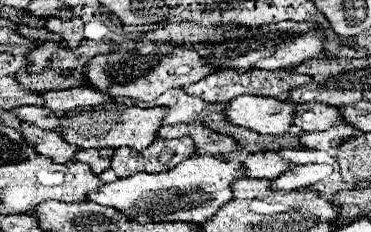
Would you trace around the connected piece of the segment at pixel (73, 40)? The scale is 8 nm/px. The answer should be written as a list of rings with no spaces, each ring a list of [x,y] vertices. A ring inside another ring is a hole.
[[[49,17],[47,19],[47,29],[53,33],[59,33],[63,37],[63,41],[67,43],[67,47],[75,49],[79,47],[79,43],[83,41],[83,19],[81,17],[73,17],[69,21],[63,21],[59,17]]]

